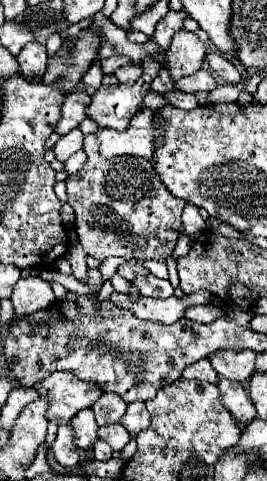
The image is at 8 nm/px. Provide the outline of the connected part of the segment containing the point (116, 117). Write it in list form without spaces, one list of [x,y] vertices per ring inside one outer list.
[[[145,55],[141,61],[143,75],[133,85],[109,85],[99,87],[91,97],[91,105],[87,107],[87,117],[97,121],[101,127],[125,131],[131,125],[133,115],[141,109],[143,99],[151,91],[151,81],[157,77],[163,65]]]

